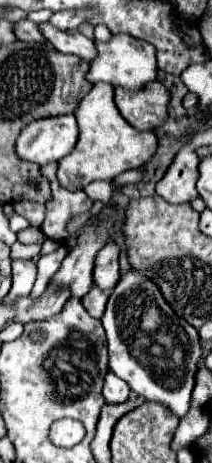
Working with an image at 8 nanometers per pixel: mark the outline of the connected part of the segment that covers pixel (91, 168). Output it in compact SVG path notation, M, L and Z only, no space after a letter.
M93 83L91 91L81 99L73 115L77 117L81 133L73 153L57 163L59 183L67 189L81 189L97 179L111 181L115 175L143 165L157 149L157 137L153 131L137 131L121 117L113 101L113 85L109 83Z

